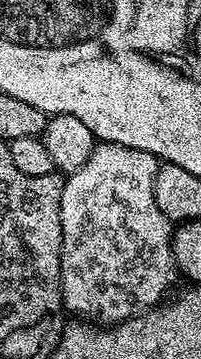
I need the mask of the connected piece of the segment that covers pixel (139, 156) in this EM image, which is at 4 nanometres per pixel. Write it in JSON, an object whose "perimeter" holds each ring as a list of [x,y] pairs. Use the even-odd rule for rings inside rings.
{"perimeter":[[[98,142],[91,157],[87,157],[87,165],[83,165],[77,171],[68,172],[61,198],[61,302],[66,312],[74,311],[77,314],[74,316],[84,317],[97,325],[124,323],[126,319],[144,315],[146,311],[158,306],[168,296],[165,294],[172,289],[173,282],[179,279],[177,263],[173,260],[174,228],[171,226],[171,220],[159,209],[159,205],[155,205],[155,173],[158,166],[157,156],[143,149]]]}

